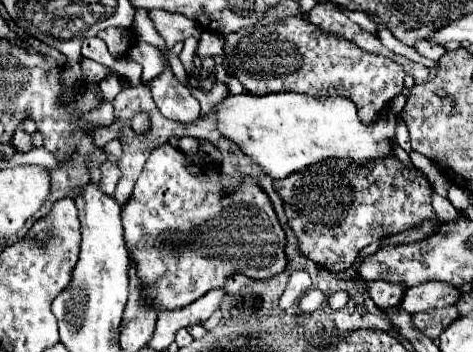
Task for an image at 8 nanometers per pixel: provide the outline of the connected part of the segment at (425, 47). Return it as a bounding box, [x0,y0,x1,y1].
[413,40,447,61]

